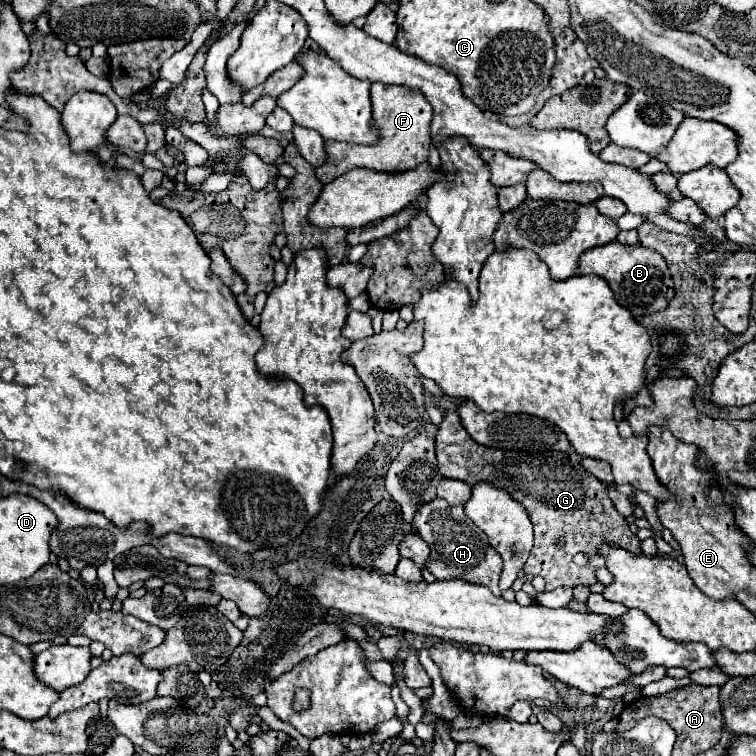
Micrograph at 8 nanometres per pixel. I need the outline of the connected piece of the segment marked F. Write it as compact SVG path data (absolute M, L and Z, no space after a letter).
M387 84L371 86L371 102L373 102L373 126L379 130L379 140L368 146L325 140L327 162L315 168L315 176L319 178L321 184L327 184L353 168L367 168L375 172L395 174L413 170L415 166L427 160L431 146L431 134L429 134L429 124L433 116L433 110L429 108L431 104L427 104L427 100L419 96L419 92Z

